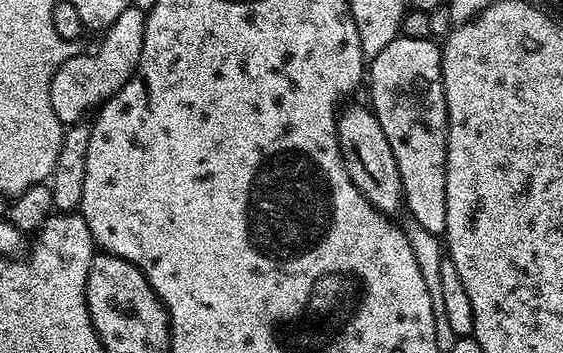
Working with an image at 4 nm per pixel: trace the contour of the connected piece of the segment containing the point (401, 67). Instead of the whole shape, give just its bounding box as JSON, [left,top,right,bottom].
[367,35,449,236]

